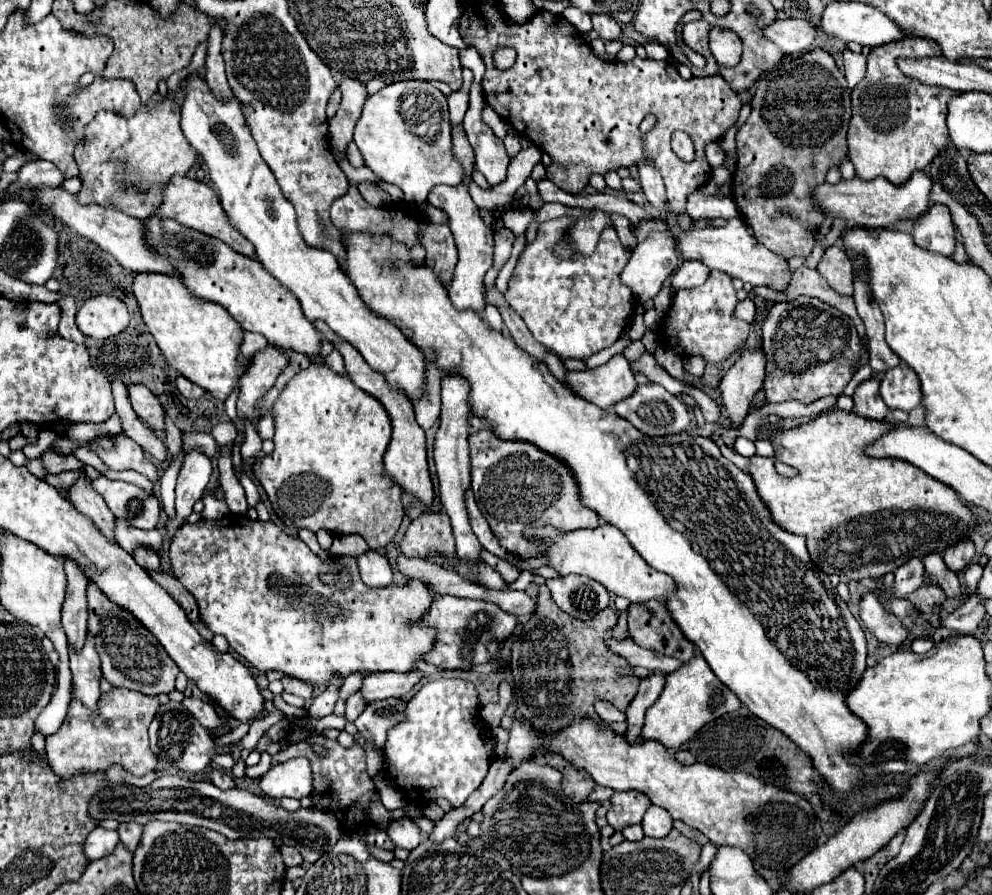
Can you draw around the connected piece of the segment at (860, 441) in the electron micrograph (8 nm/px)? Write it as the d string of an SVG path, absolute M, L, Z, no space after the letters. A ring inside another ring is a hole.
M832 410L806 424L800 424L798 428L768 430L776 458L782 464L792 466L796 470L796 476L780 476L774 468L772 458L750 458L746 472L754 480L760 500L764 500L764 504L770 508L770 518L780 528L804 536L812 562L826 574L846 576L854 582L860 582L862 578L880 578L906 564L906 560L910 560L912 556L922 558L924 554L934 550L942 552L948 546L970 538L972 528L976 526L972 512L946 484L930 478L920 468L910 466L904 460L870 458L864 454L864 448L890 428L892 426L886 422L868 420L854 412Z

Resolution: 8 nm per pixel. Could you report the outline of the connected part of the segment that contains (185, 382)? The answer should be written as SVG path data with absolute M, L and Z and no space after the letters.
M178 376L176 386L178 386L178 390L180 390L180 394L182 394L184 398L200 398L200 396L204 394L204 390L202 390L200 386L196 386L194 382L190 382L190 380L184 378L184 376Z

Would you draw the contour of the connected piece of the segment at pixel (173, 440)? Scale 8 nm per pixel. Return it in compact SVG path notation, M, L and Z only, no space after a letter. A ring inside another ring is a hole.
M166 416L166 446L168 446L168 452L170 452L170 458L174 460L176 454L180 452L180 430L176 428L176 424L172 422L170 416Z

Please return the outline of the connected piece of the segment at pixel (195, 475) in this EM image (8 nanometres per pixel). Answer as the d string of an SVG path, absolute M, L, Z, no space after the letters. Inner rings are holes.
M192 450L186 454L184 466L178 474L176 482L176 516L166 518L164 528L166 528L166 538L174 538L178 528L186 522L186 518L192 514L192 506L196 500L204 496L206 484L212 474L212 464L210 458L204 456L200 450Z

